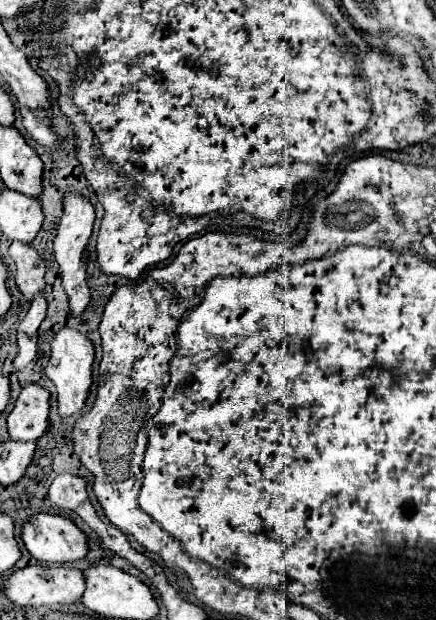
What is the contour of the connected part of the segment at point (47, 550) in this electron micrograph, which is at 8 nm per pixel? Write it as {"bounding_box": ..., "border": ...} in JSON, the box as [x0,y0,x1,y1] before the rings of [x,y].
{"bounding_box":[21,513,87,565],"border":[[[37,513],[25,521],[21,539],[31,557],[47,565],[77,561],[87,555],[87,537],[73,521],[51,513]]]}

